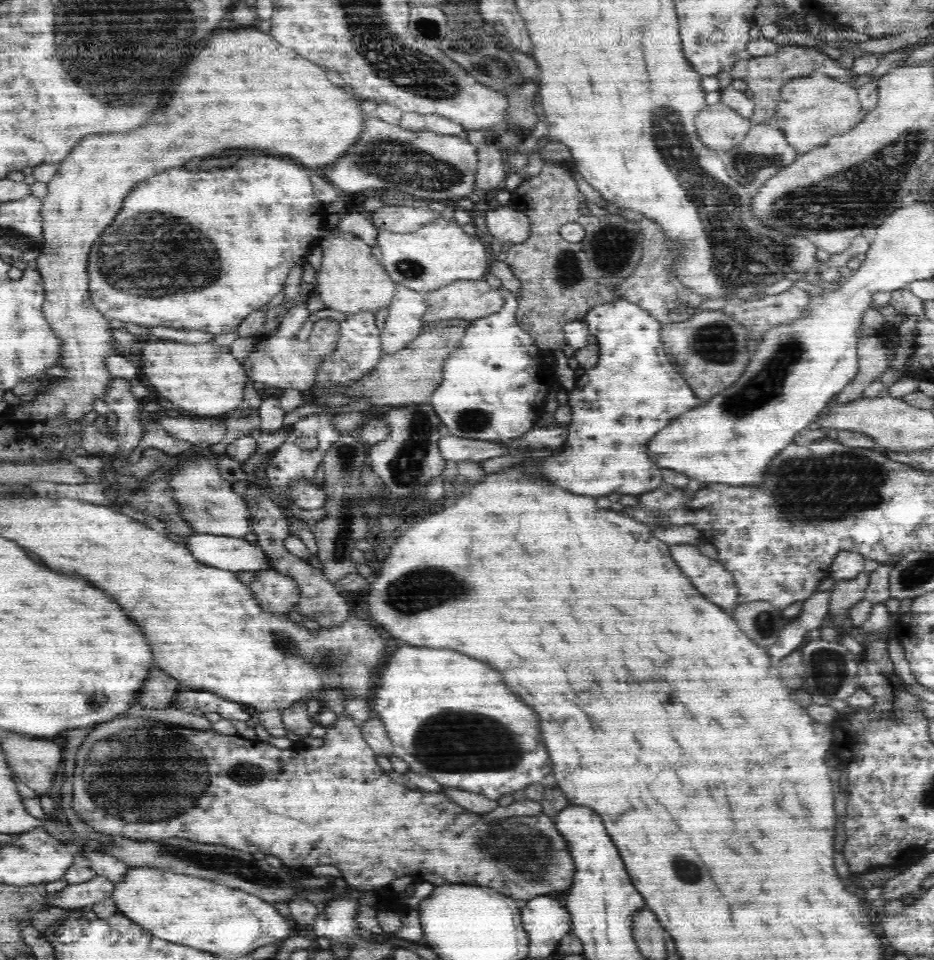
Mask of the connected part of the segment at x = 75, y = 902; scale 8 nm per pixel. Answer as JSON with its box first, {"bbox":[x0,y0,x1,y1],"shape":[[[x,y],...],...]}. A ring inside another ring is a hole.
{"bbox":[44,873,113,909],"shape":[[[92,873],[92,878],[84,882],[68,882],[68,885],[57,894],[44,894],[44,900],[48,906],[58,908],[88,909],[94,903],[110,897],[113,881],[105,874]]]}

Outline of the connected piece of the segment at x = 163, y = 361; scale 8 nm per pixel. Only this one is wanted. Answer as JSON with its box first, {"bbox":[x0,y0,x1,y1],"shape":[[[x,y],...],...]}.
{"bbox":[141,338,247,415],"shape":[[[145,338],[141,340],[141,374],[156,392],[168,398],[179,412],[194,415],[227,414],[243,408],[243,388],[247,376],[241,363],[230,351],[214,340],[202,344],[184,344],[172,340]]]}

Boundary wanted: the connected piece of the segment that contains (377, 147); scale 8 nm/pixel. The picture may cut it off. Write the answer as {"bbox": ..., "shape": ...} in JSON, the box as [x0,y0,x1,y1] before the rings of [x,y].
{"bbox":[324,113,476,201],"shape":[[[373,113],[364,114],[358,140],[338,160],[324,168],[324,178],[341,192],[387,190],[414,200],[443,201],[476,196],[476,149],[466,138],[443,135],[428,129],[408,130],[386,122]]]}

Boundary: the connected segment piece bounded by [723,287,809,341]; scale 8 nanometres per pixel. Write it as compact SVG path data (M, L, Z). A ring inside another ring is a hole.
M790 287L788 290L776 295L763 295L752 301L729 301L723 307L741 324L750 330L750 335L758 341L758 334L764 328L770 328L770 324L778 324L782 320L794 320L798 312L806 306L806 298L809 294L798 287Z

